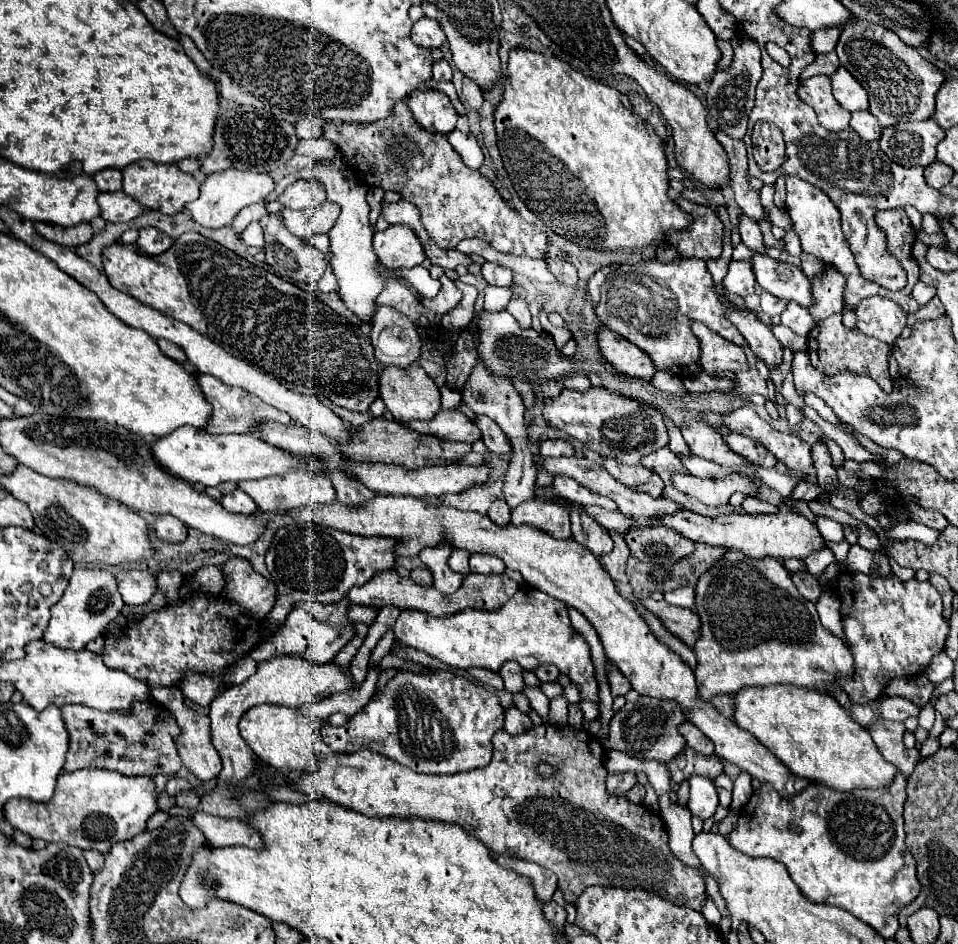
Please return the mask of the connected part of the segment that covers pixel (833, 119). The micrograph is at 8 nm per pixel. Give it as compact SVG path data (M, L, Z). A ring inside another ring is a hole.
M813 76L809 80L803 80L799 84L799 98L815 110L819 122L829 132L841 132L849 128L851 114L833 98L829 76Z

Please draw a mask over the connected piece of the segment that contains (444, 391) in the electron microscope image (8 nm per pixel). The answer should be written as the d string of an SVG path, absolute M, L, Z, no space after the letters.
M441 386L441 408L443 410L453 410L461 404L461 392L449 386Z

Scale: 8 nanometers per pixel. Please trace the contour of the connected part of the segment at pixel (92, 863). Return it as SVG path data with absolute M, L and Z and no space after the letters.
M83 850L83 856L85 856L85 860L93 872L103 866L103 854L97 854L95 850Z

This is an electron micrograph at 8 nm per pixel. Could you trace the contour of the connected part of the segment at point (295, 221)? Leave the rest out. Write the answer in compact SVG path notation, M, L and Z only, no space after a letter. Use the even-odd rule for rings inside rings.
M323 204L315 210L283 210L283 222L291 234L297 238L309 238L317 234L327 234L341 212L339 204Z

